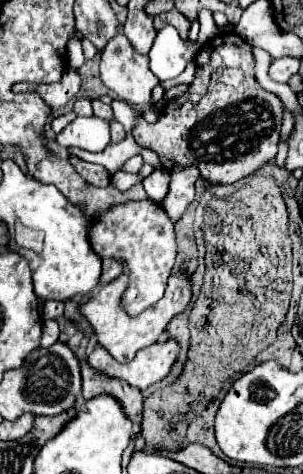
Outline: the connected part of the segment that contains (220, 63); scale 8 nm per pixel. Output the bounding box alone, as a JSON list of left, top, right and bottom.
[132,32,282,184]

